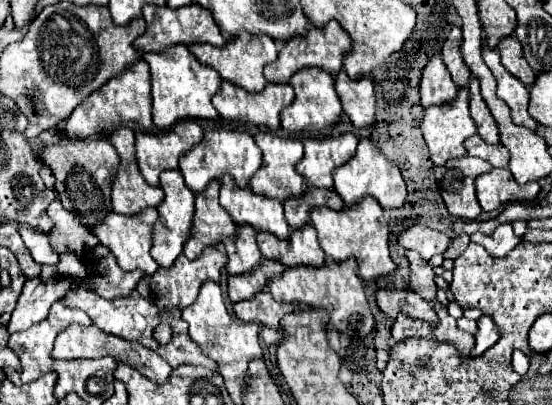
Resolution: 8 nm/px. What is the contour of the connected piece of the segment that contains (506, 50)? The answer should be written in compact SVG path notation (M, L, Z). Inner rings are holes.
M514 35L510 37L504 37L498 47L500 51L500 57L502 57L502 65L506 67L506 71L510 75L514 75L516 79L520 79L524 85L532 85L534 79L536 79L536 73L530 69L530 65L526 63L524 55L522 55L522 47L520 47L520 41L516 41Z

